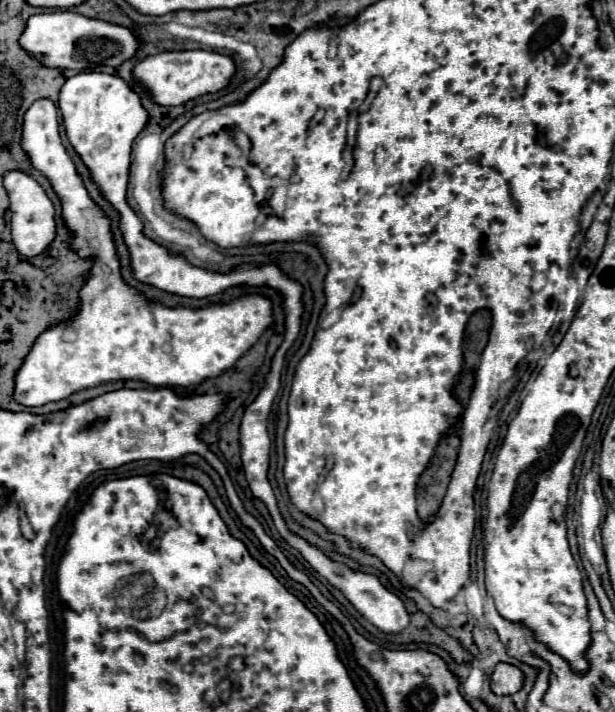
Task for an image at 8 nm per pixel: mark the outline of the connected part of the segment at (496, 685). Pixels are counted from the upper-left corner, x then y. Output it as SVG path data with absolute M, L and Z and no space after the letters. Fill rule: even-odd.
M499 664L491 676L491 690L497 696L515 694L523 684L521 672L511 664Z

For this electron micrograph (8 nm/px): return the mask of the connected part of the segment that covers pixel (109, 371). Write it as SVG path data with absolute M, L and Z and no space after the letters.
M43 98L31 104L23 122L23 150L31 158L33 168L37 168L51 182L55 194L61 200L61 218L65 228L71 230L71 250L79 258L93 258L91 274L79 290L79 310L73 318L61 324L51 324L41 338L35 340L23 366L15 374L15 392L13 400L23 406L43 406L49 402L65 400L79 390L101 386L113 380L141 380L153 388L189 388L197 386L207 378L217 378L229 370L261 336L261 332L271 324L271 302L265 296L249 294L225 306L211 304L207 308L165 308L161 304L149 304L137 290L129 288L119 274L119 260L115 244L109 230L109 218L103 210L89 198L81 178L75 172L75 166L61 144L59 138L59 120L57 106Z

